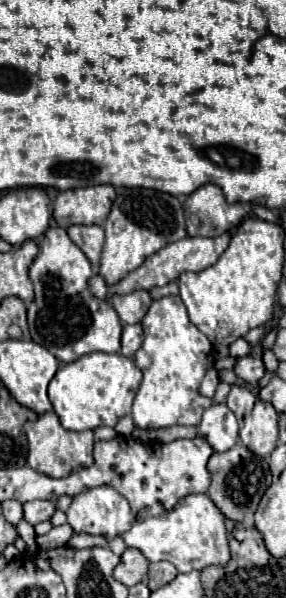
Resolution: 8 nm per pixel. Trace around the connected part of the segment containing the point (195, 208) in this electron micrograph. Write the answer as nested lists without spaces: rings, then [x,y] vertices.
[[[206,184],[192,192],[184,202],[186,232],[196,238],[214,238],[226,232],[234,232],[244,220],[246,210],[241,203],[228,204],[222,188]]]

